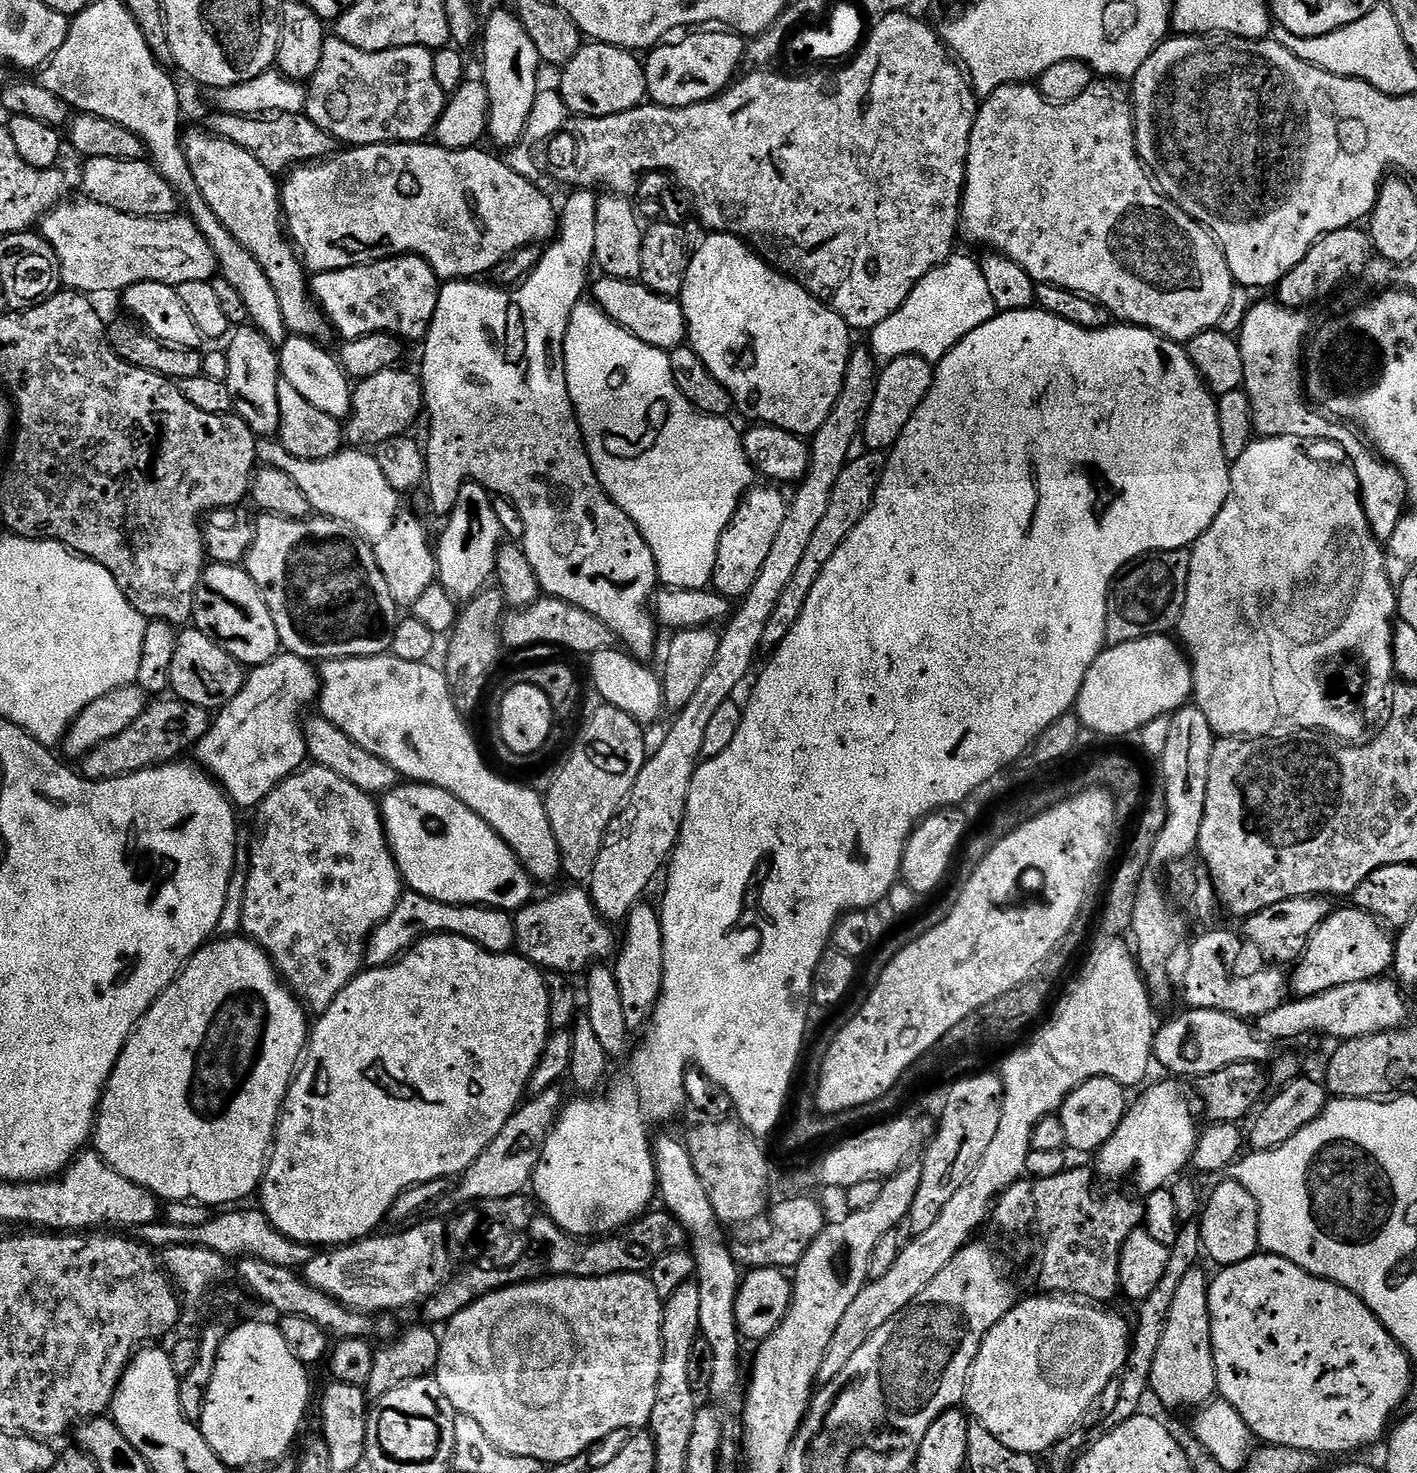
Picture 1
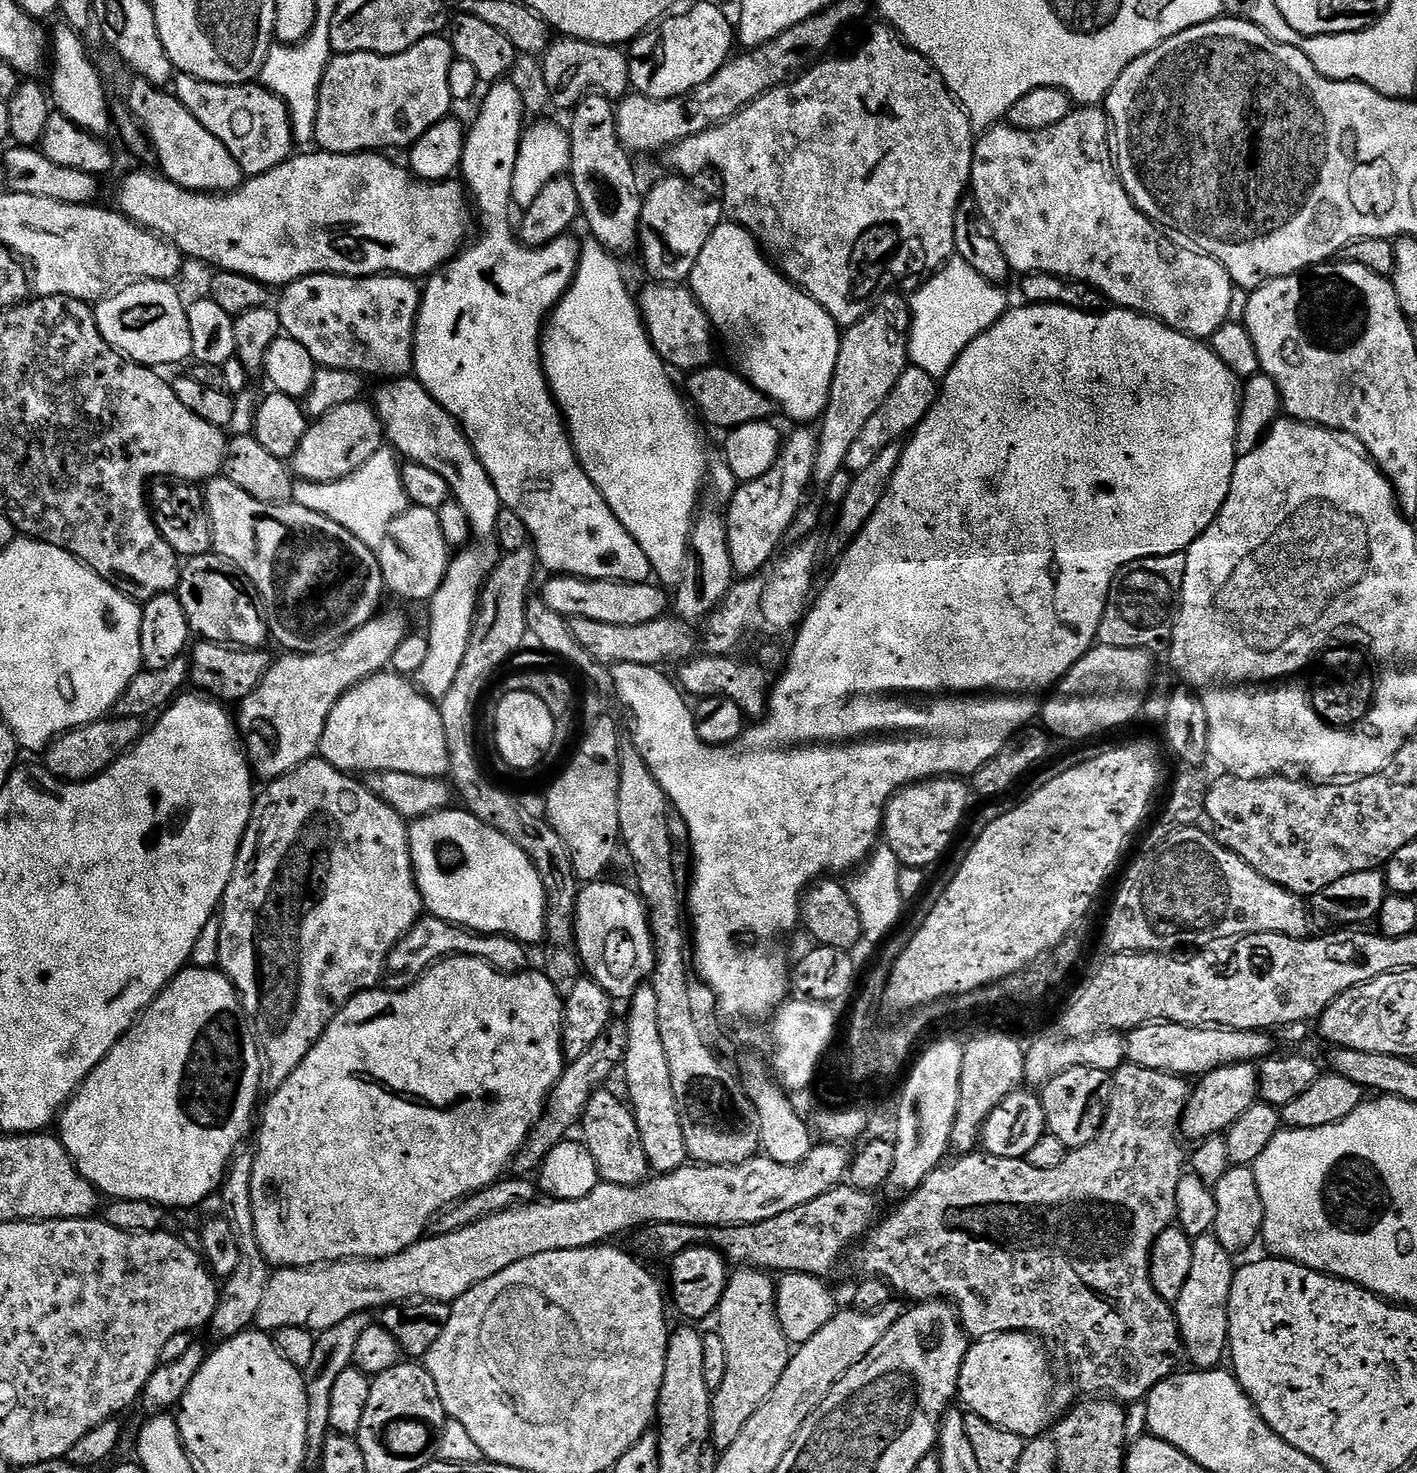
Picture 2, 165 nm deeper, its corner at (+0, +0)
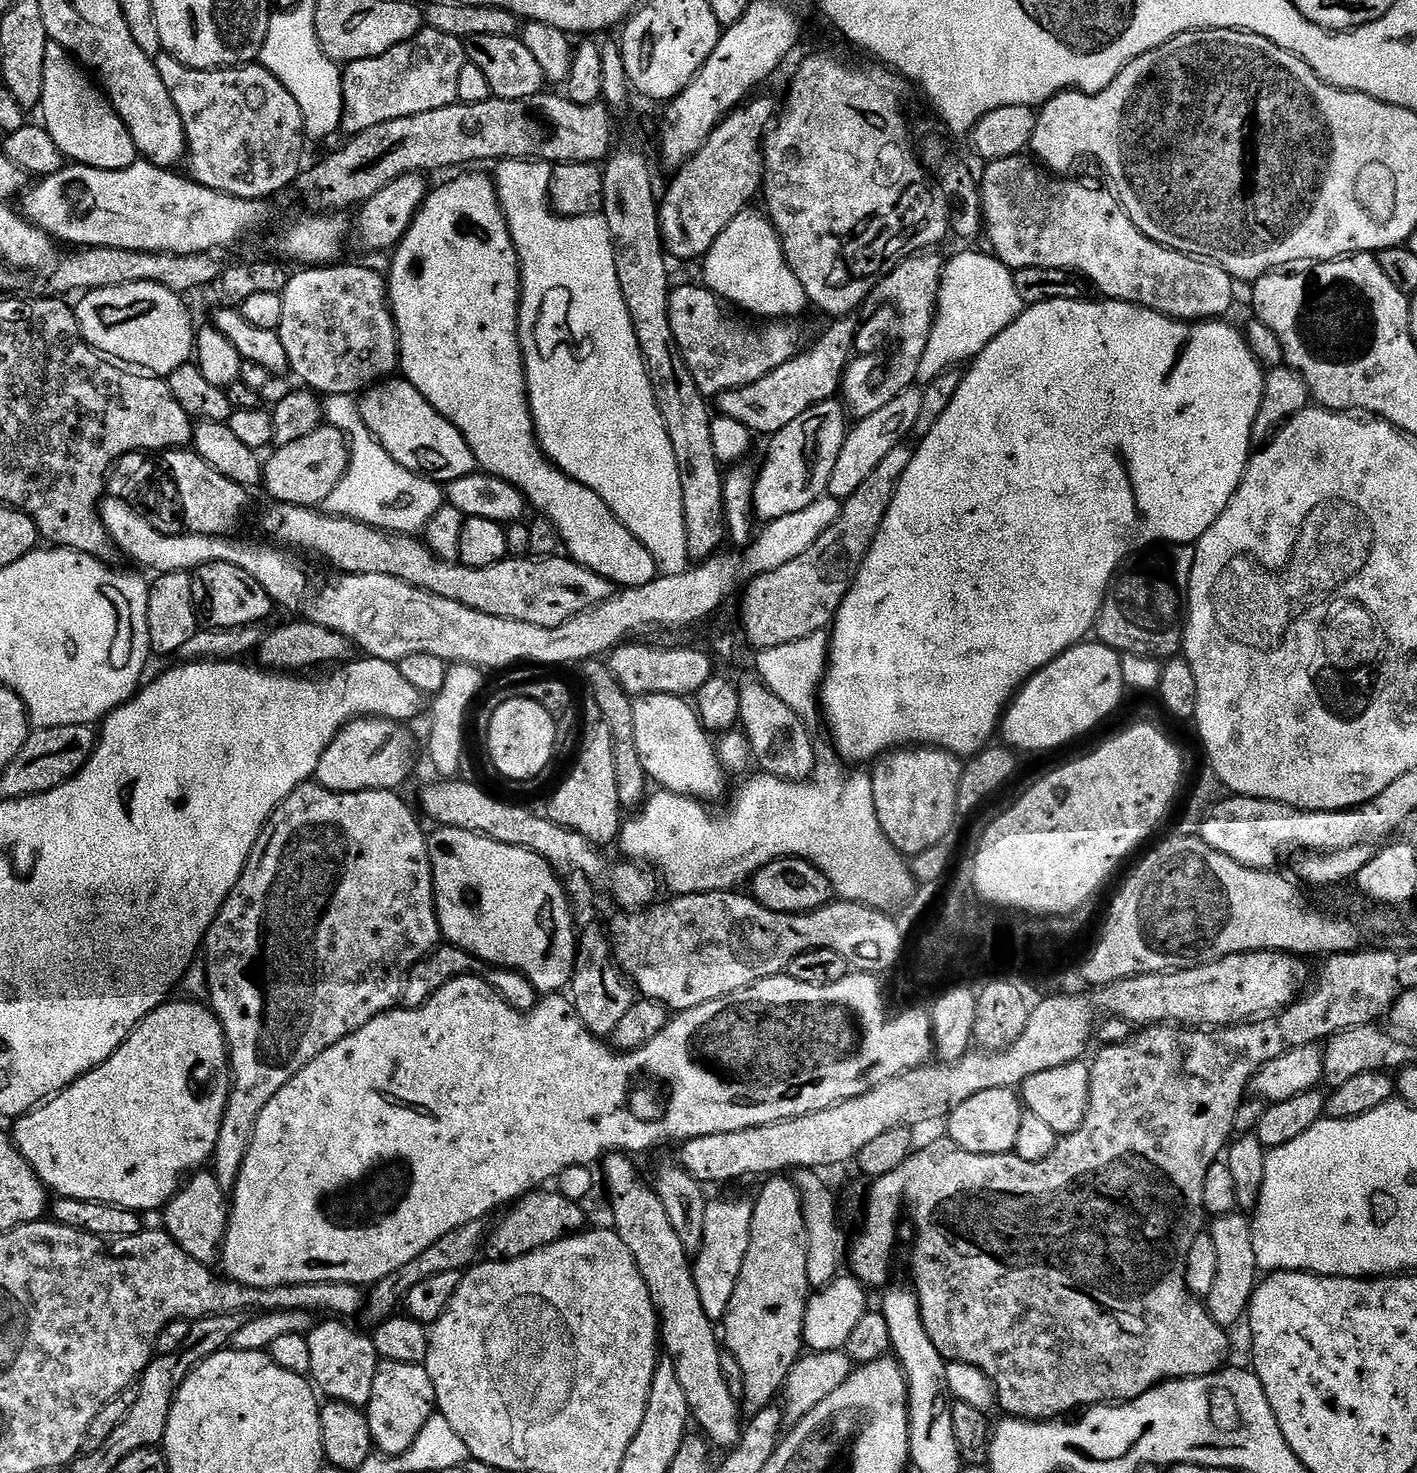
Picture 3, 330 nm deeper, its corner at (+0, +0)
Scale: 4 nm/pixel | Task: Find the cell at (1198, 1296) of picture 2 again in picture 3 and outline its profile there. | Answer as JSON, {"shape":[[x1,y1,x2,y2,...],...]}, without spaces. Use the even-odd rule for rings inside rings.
{"shape":[[1244,1214,1218,1216,1211,1221,1210,1235,1218,1254,1218,1278,1214,1278,1214,1290,1210,1290,1206,1297,1206,1307,1214,1322,1228,1330,1231,1329,1231,1324,1236,1324,1239,1320,1241,1323,1245,1319,1252,1291,1258,1283,1252,1225,1249,1217]]}

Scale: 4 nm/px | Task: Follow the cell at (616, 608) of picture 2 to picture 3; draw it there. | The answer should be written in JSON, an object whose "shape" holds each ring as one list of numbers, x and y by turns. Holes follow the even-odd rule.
{"shape":[[272,502,269,505,260,516,260,528,269,536,265,536,269,541,280,546,288,543,292,548,325,556,337,573,386,574,482,614,553,628,606,602,614,594,610,581,564,554,540,559,505,558,494,566,468,568,465,564,438,558,423,539,412,534,385,532,383,528,371,528,345,516,329,516,323,510,297,504]]}

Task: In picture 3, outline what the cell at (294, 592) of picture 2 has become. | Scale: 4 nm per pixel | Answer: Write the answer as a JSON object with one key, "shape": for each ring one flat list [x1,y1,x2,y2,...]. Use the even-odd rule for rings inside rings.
{"shape":[[191,447,174,448,163,453,167,475,172,477,180,499,182,524,189,532,207,536,228,536,240,524,240,515,248,504,249,493,241,484,230,482,226,474,218,474]]}

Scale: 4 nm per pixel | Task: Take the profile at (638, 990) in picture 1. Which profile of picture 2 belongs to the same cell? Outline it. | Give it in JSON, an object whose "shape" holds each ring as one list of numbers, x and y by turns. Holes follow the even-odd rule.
{"shape":[[642,986,627,1005,626,1019,630,1030,630,1046,622,1065,622,1076,628,1079,630,1107,638,1122,638,1134,642,1134,642,1146,646,1150,649,1169,653,1173,663,1174,684,1167,690,1153,686,1138,682,1138,682,1118,678,1118,678,1098,674,1098,674,1082,670,1082,670,1062,666,1062,666,1046,662,1046,662,1037,658,1030,658,997,650,986]]}

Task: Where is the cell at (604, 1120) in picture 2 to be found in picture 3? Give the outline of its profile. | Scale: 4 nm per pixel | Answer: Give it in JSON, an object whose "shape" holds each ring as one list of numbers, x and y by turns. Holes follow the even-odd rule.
{"shape":[[609,1152,603,1157,604,1180,612,1195,611,1227,626,1242,626,1250,634,1258,646,1286,650,1290,652,1304,658,1313,658,1340,666,1351,667,1359,678,1374,678,1382,686,1394,688,1415,701,1433,713,1445,723,1450,735,1448,742,1431,742,1408,738,1397,730,1394,726,1378,722,1378,721,1341,713,1320,706,1318,702,1302,698,1299,698,1286,694,1286,690,1254,685,1251,678,1234,670,1226,670,1218,662,1207,662,1198,651,1183,640,1180,640,1172,631,1155]]}

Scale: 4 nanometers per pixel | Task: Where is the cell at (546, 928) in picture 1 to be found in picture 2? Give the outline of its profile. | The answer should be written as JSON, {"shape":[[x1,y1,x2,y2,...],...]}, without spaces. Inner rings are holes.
{"shape":[[608,878,585,883,576,907,576,953,585,973,608,991,613,1001,631,1001,656,966,652,926,639,891,611,884]]}

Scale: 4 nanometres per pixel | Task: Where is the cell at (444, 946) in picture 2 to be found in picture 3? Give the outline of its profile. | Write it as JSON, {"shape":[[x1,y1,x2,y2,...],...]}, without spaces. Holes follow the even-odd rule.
{"shape":[[444,942,437,946,425,960,419,960,418,963,408,971,408,977,404,979,403,1007,422,1007,434,993,442,990,442,986,446,986,446,982,450,982,459,976,476,976,482,982,489,984,493,992,495,992,500,999,506,1001,511,1008,519,1012,530,1011,538,1002,536,987,521,975,520,972,511,968,495,967,484,960,478,959,476,956,472,956,466,950,457,948,455,944]]}

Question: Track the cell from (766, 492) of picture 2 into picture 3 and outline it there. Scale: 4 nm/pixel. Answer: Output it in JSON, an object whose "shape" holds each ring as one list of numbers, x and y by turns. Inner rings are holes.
{"shape":[[833,398,818,406,810,406,806,414,794,418,790,426,782,426,775,436,767,441,768,453,764,456,764,465,758,468,756,489,752,492,752,507,761,521,777,520,786,514,795,514,798,510,810,506,810,502,825,495,830,482,830,473,834,471,834,462,838,462,838,454,842,454,844,439,848,436,850,416,845,405]]}

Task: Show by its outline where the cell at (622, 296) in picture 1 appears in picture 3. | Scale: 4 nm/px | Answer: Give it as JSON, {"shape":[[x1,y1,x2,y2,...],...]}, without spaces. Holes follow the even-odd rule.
{"shape":[[684,284,669,291,670,330,674,330,674,342,678,342,678,350,705,398,750,386,750,382,758,382,758,378,766,378,778,366,796,359,802,348,800,328,796,325,799,323,788,318,772,318,764,323,747,324,731,316,725,301,715,292,697,284]]}

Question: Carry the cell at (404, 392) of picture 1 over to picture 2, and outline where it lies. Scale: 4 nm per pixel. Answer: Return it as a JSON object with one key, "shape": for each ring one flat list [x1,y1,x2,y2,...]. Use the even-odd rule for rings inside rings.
{"shape":[[359,399,346,406,338,406,327,412,326,415,313,419,309,423,306,434,302,438,295,456,290,461,295,475,301,481,309,484,329,484,335,480,346,478,351,472,363,466,367,460,374,458,374,454,385,447,386,437,380,415,376,413,376,409,371,403,364,403,363,399]]}

